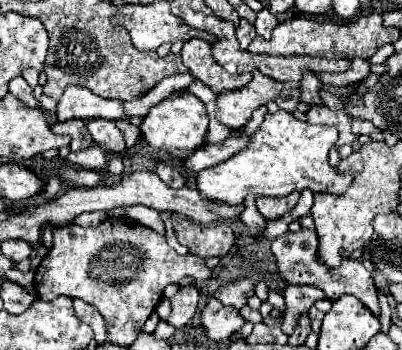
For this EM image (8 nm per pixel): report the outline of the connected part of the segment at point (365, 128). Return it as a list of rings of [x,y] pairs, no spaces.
[[[354,120],[352,122],[352,132],[356,134],[356,136],[360,136],[360,134],[366,134],[366,136],[370,136],[372,140],[384,140],[384,136],[382,136],[382,132],[380,130],[376,130],[374,128],[374,124],[372,122],[368,122],[368,120]]]

